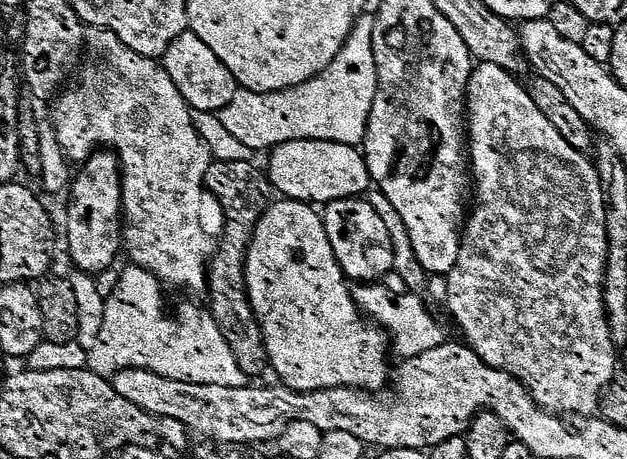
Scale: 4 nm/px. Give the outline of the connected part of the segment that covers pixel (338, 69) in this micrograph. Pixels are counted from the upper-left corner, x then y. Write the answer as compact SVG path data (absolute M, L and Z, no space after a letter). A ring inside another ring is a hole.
M358 24L350 32L346 44L340 49L333 62L306 84L298 84L294 88L279 90L273 94L259 94L253 90L237 89L233 100L222 108L218 115L226 131L255 152L271 151L278 144L286 144L286 140L326 140L359 147L366 136L370 108L374 104L377 84L378 72L374 64L374 32L371 25Z

